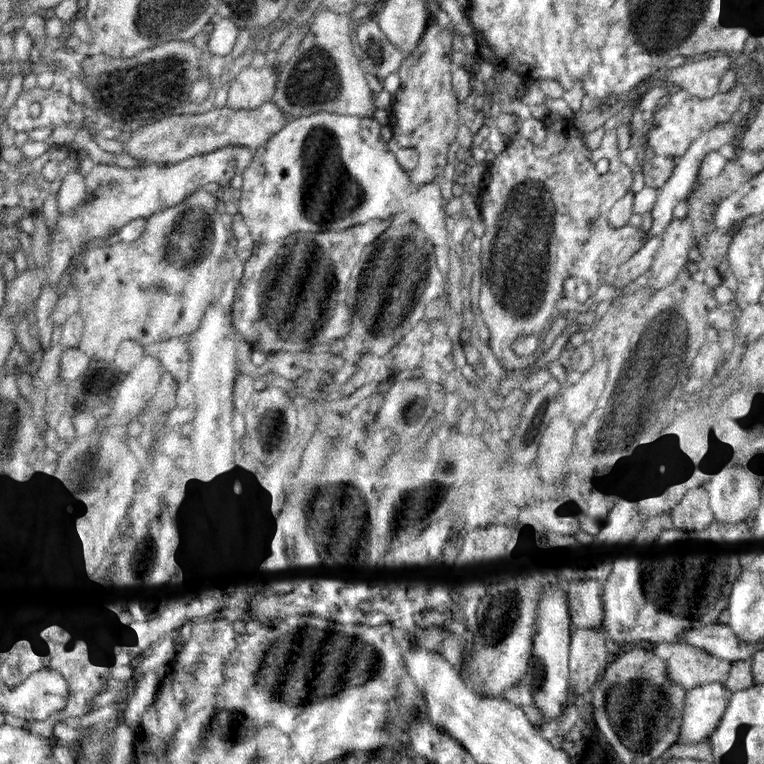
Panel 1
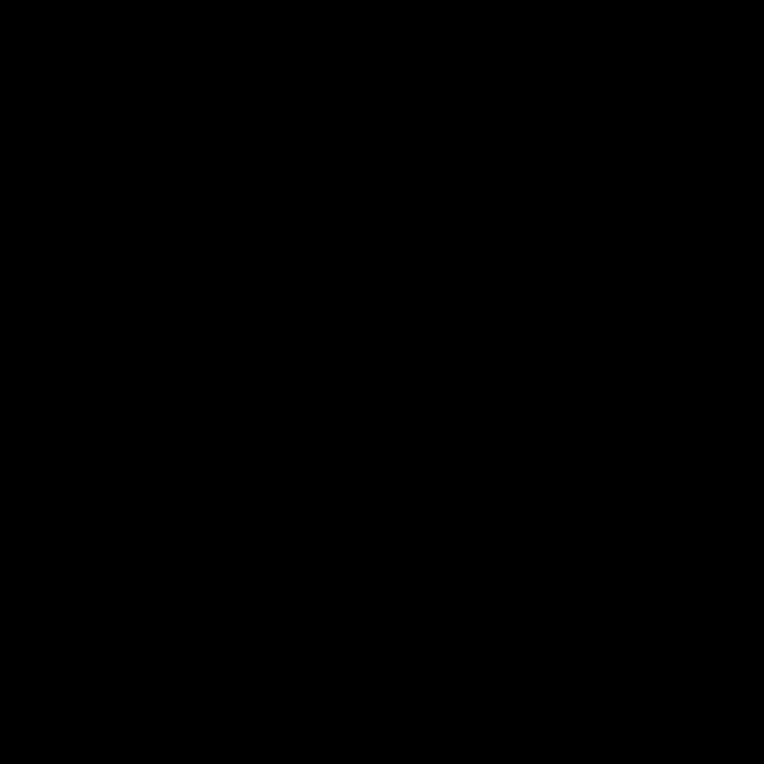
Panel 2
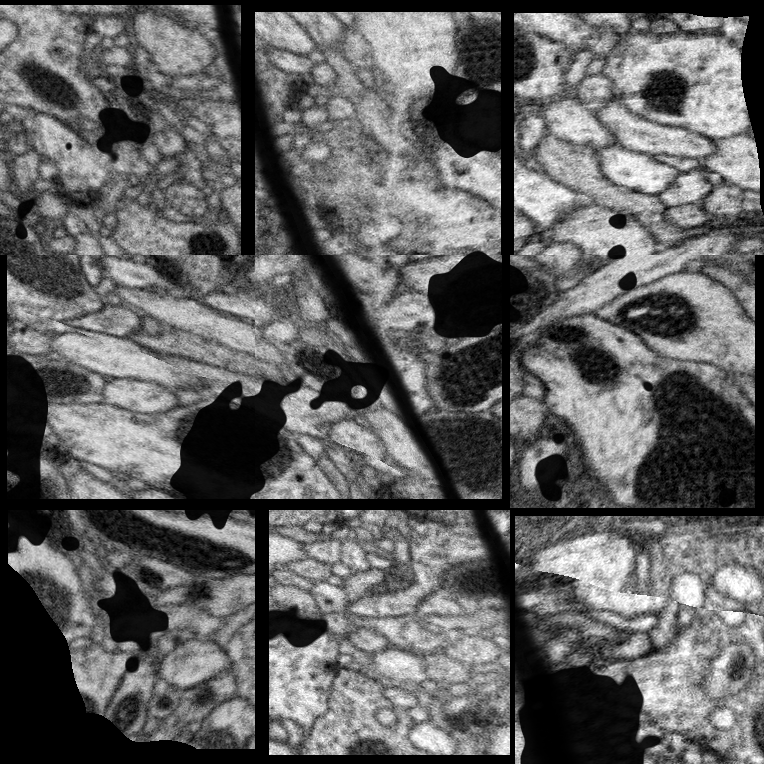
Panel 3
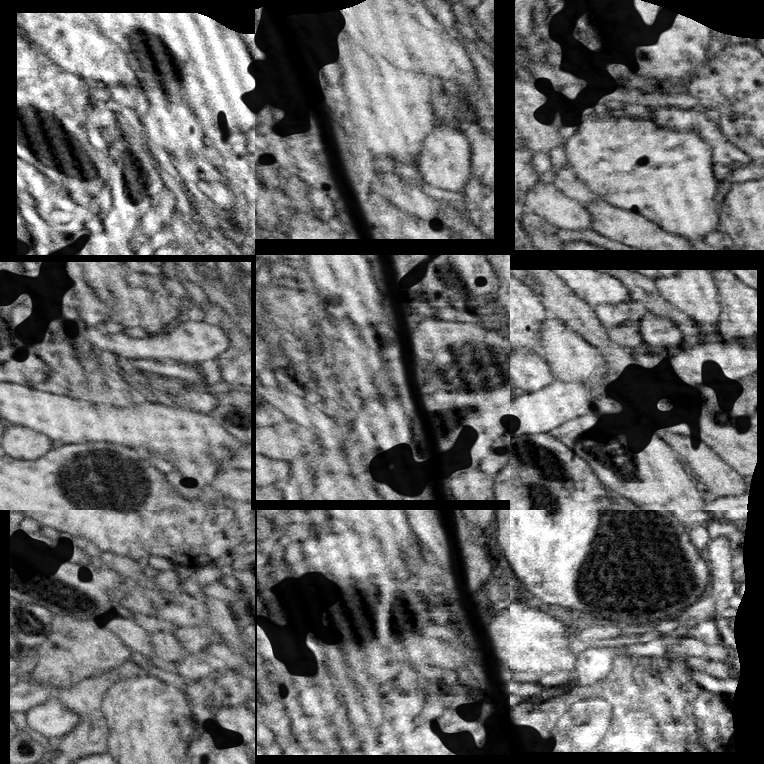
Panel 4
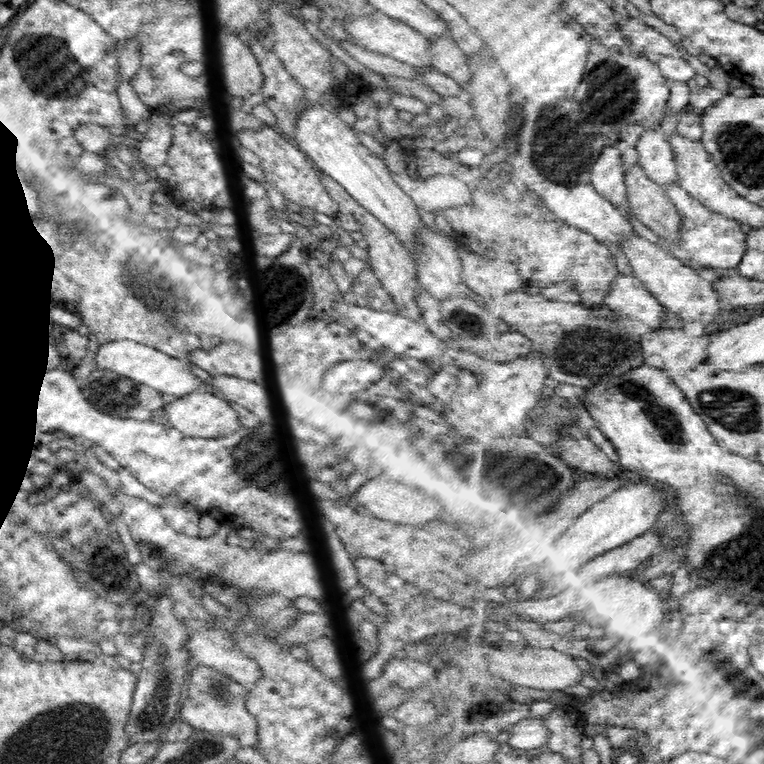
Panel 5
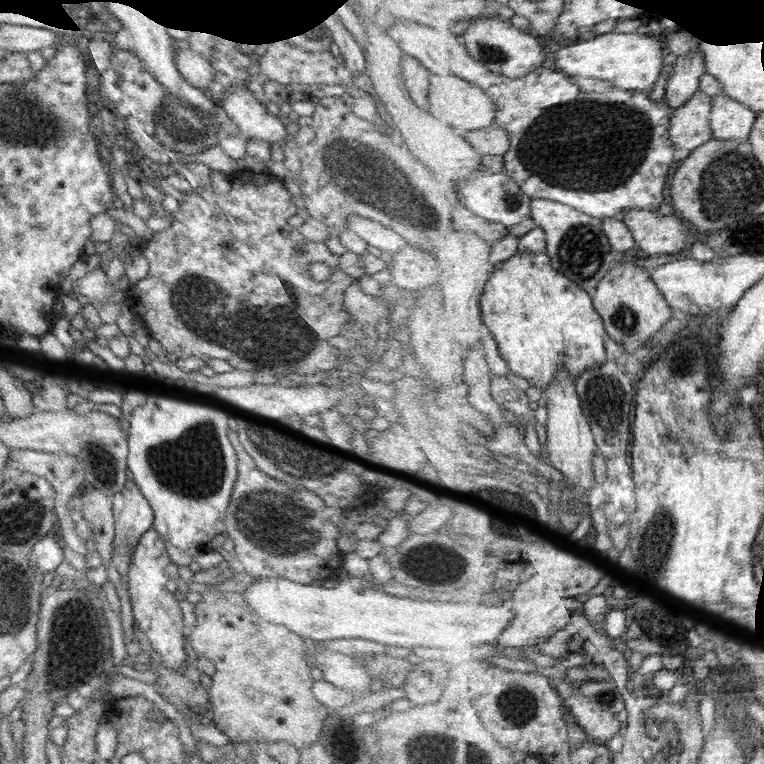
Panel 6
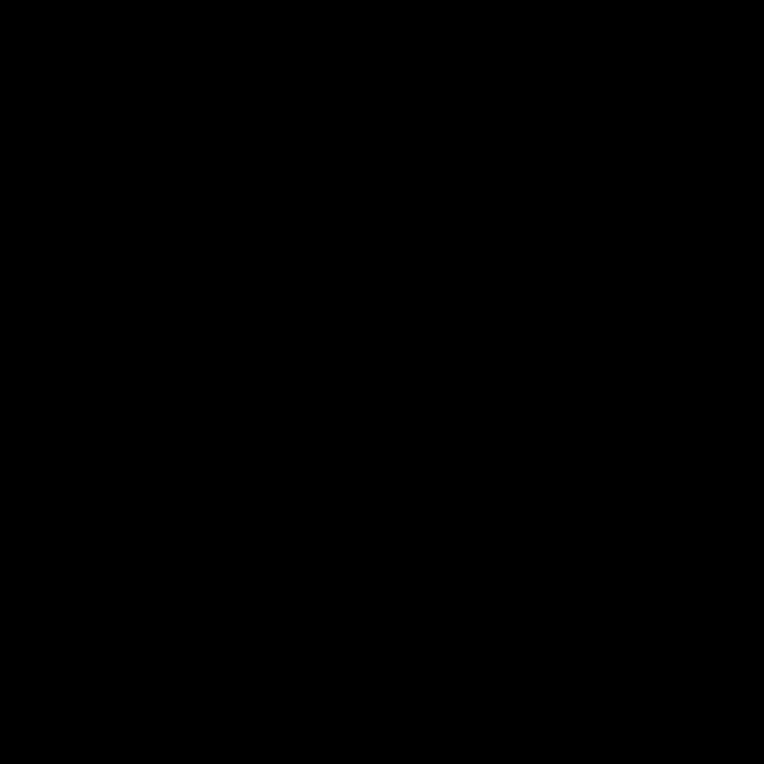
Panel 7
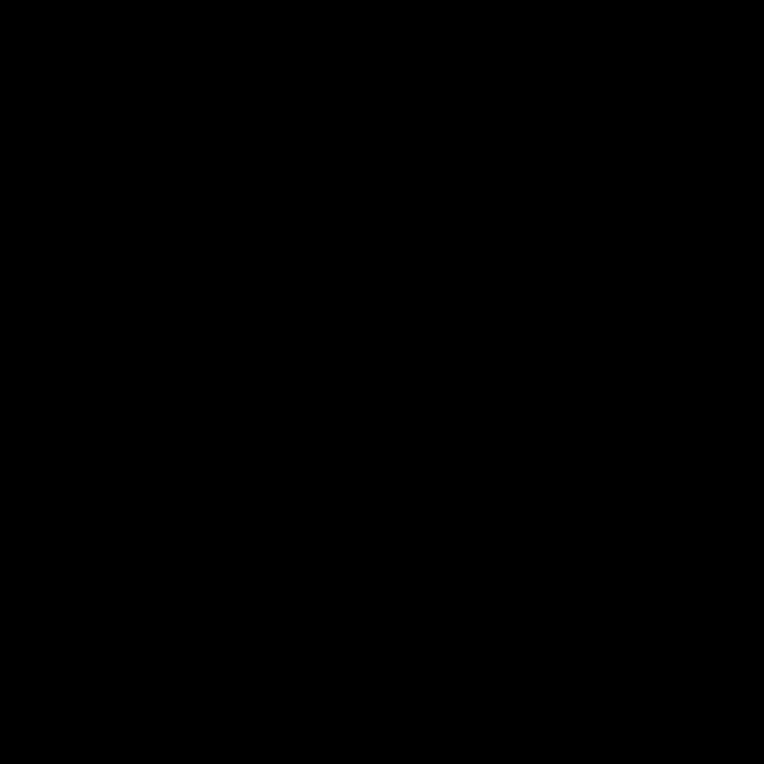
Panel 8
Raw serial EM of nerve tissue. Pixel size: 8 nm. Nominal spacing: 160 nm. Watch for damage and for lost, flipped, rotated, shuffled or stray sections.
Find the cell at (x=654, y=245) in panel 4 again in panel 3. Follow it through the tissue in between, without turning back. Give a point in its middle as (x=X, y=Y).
(x=654, y=138)

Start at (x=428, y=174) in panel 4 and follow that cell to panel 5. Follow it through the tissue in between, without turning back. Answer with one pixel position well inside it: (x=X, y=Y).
(x=609, y=172)

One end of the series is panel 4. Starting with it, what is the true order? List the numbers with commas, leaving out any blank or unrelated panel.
4, 3, 5, 1, 6

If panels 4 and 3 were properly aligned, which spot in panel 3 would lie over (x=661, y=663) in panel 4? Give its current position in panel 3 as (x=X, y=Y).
(x=752, y=581)

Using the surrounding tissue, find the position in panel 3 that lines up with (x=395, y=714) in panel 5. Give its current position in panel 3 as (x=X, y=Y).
(x=454, y=649)

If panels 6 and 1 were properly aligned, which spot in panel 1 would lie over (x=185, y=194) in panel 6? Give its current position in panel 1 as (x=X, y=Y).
(x=628, y=175)

